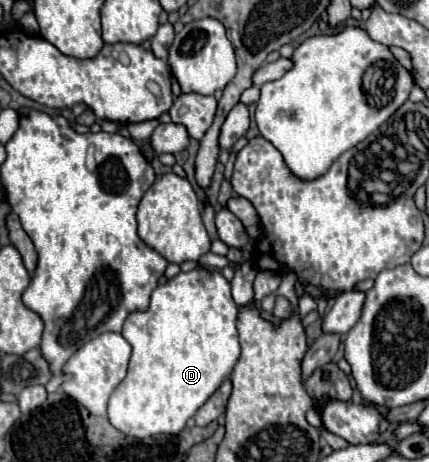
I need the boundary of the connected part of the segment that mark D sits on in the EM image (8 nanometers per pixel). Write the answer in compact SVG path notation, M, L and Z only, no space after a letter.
M197 268L191 272L179 272L167 284L157 286L151 294L149 310L133 312L123 326L121 334L131 344L133 354L127 378L115 388L115 392L109 398L109 422L119 432L135 438L179 434L185 428L187 420L231 374L239 358L241 350L235 330L237 312L239 308L231 298L231 284L221 276L221 272Z

